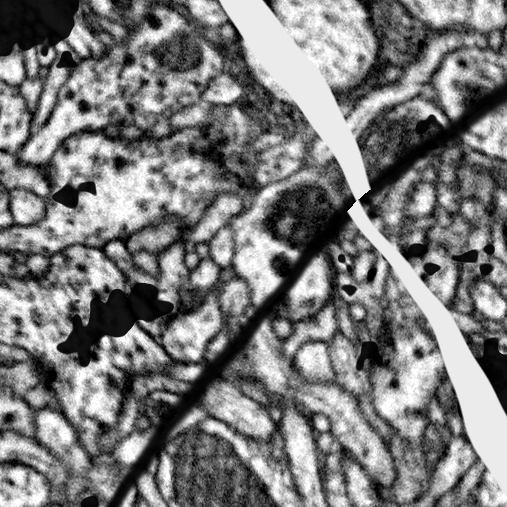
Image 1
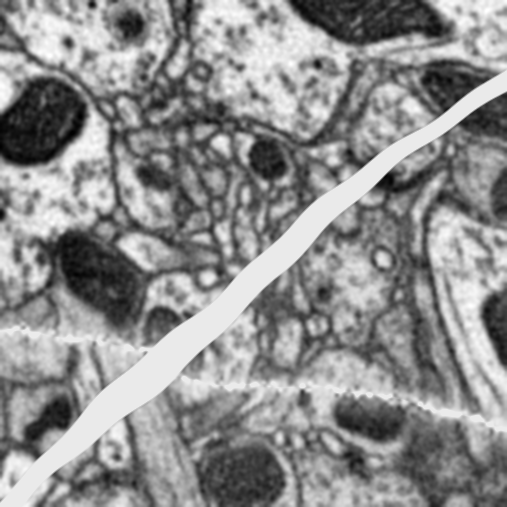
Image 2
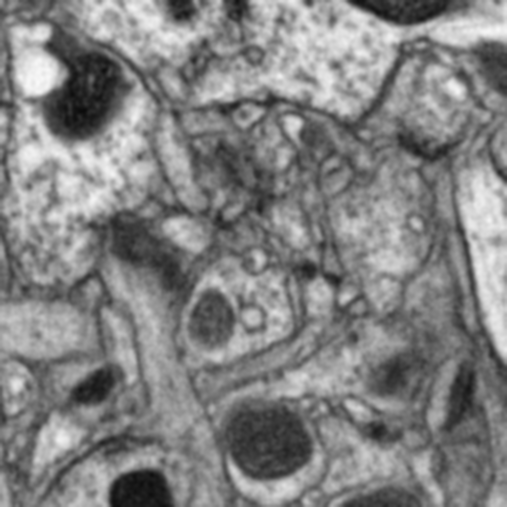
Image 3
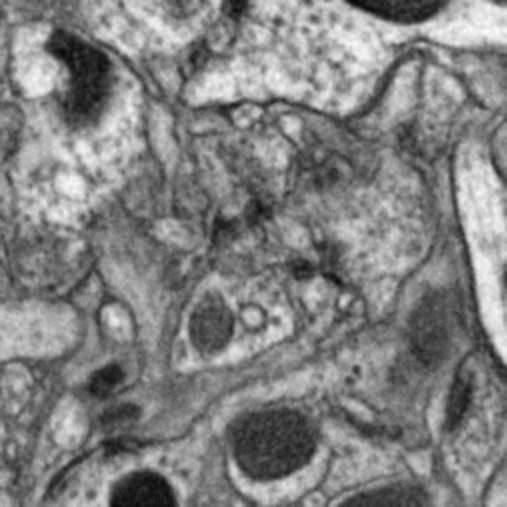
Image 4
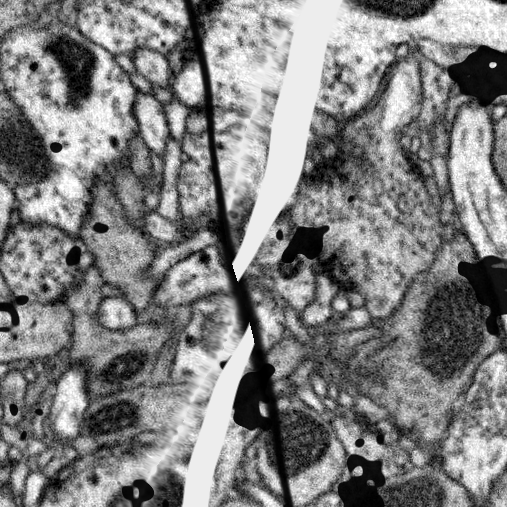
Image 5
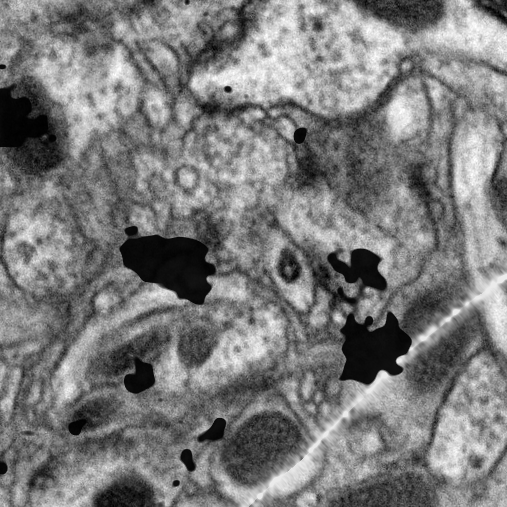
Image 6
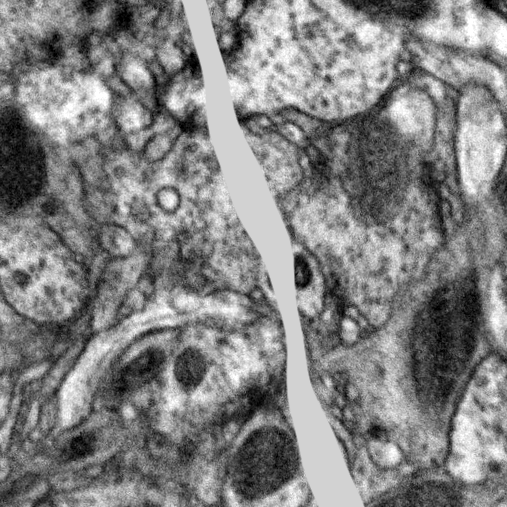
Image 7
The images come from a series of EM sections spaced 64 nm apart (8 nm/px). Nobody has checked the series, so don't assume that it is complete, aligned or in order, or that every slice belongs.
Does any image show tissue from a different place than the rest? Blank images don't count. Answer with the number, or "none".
1

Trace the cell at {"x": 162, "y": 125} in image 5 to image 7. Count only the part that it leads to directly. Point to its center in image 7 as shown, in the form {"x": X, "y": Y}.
{"x": 131, "y": 116}

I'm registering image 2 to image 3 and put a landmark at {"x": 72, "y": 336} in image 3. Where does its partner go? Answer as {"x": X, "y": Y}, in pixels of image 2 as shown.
{"x": 35, "y": 354}

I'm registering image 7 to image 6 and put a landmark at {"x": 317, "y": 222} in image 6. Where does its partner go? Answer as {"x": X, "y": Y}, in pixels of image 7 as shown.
{"x": 331, "y": 226}

